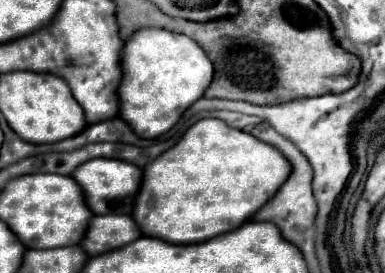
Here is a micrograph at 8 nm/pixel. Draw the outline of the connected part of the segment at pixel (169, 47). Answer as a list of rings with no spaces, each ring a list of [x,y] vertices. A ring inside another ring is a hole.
[[[140,29],[124,45],[124,79],[120,83],[120,117],[138,137],[158,139],[168,133],[182,113],[210,87],[214,67],[208,55],[188,35],[164,29]]]

